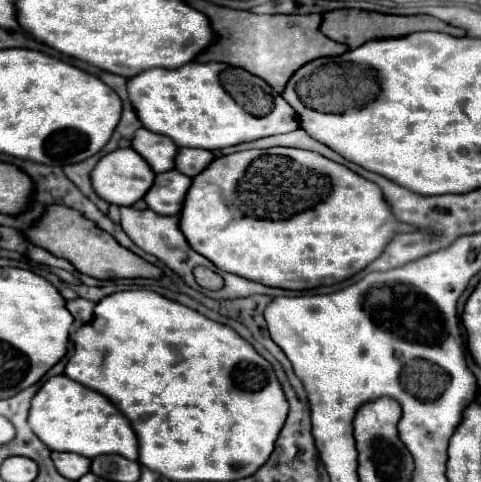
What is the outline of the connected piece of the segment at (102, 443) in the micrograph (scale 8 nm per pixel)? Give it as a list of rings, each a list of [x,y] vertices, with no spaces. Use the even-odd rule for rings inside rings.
[[[66,375],[50,377],[32,399],[28,413],[28,425],[48,445],[50,451],[70,451],[80,453],[88,459],[98,455],[116,453],[128,457],[130,461],[138,459],[136,435],[128,419],[100,393],[68,379]]]

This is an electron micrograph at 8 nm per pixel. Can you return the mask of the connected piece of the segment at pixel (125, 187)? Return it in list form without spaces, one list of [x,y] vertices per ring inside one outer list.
[[[130,147],[116,149],[116,151],[104,155],[90,173],[90,181],[92,181],[96,195],[100,199],[104,199],[106,203],[118,205],[118,207],[128,207],[128,205],[134,205],[136,201],[140,201],[146,195],[146,191],[152,187],[154,177],[156,175],[148,167],[148,163]]]

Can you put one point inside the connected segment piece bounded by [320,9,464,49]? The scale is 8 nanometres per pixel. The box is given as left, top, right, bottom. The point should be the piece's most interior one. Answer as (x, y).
(352, 27)

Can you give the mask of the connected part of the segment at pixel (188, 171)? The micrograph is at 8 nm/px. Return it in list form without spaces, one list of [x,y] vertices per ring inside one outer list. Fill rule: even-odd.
[[[178,149],[176,157],[174,157],[174,169],[178,169],[180,173],[184,173],[188,177],[194,177],[212,159],[214,159],[214,155],[208,153],[208,151],[204,151],[204,149]]]

